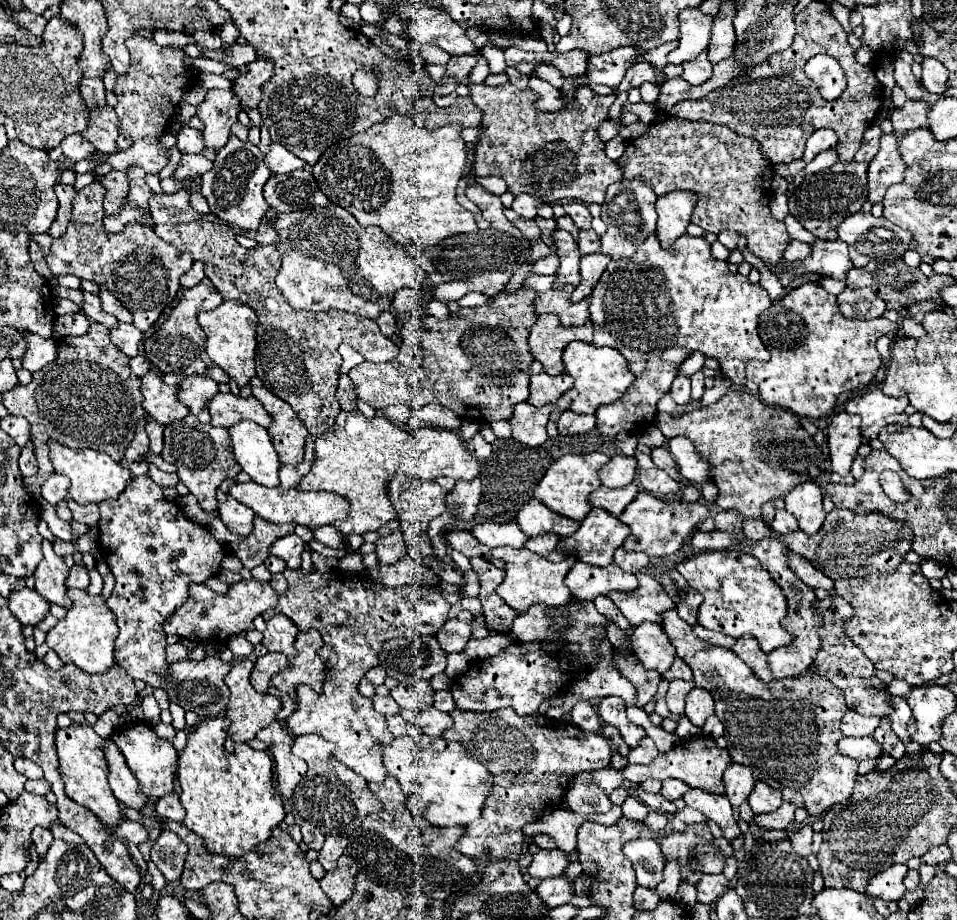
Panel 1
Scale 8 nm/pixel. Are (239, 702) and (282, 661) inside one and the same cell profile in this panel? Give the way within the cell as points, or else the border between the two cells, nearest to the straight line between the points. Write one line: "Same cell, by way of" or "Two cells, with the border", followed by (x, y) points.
Two cells, with the border (254, 658), (255, 666), (250, 676), (250, 682), (258, 692), (268, 693)

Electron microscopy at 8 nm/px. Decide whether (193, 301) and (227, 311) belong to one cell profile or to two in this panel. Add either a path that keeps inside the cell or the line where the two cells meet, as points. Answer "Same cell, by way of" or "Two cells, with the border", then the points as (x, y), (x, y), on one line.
Two cells, with the border (224, 300), (217, 308), (202, 310), (198, 314), (197, 321), (205, 332), (205, 346)

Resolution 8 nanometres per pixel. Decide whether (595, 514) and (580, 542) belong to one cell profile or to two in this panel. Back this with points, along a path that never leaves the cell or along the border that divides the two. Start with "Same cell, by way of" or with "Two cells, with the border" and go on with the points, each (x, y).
Same cell, by way of (585, 531)

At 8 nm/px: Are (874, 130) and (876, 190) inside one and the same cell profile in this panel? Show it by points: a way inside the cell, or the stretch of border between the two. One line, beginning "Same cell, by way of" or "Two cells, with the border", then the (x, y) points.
Two cells, with the border (869, 163), (874, 159), (874, 156), (876, 156), (876, 154), (878, 154), (878, 152), (880, 151), (880, 140), (883, 134)

